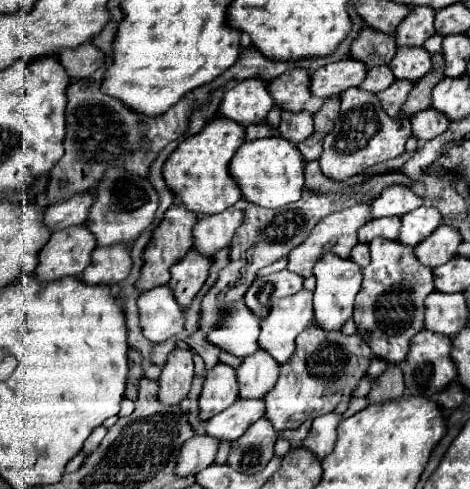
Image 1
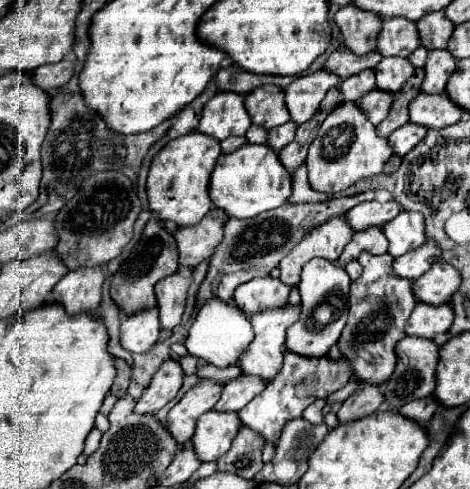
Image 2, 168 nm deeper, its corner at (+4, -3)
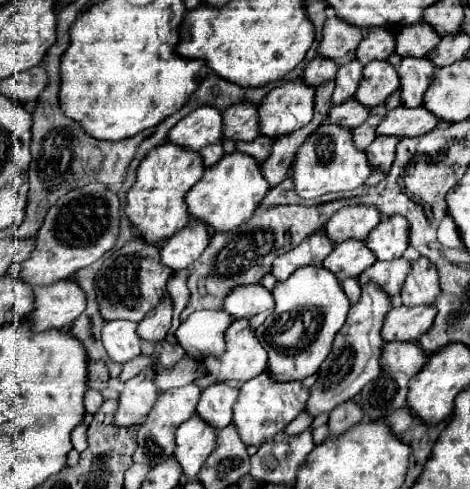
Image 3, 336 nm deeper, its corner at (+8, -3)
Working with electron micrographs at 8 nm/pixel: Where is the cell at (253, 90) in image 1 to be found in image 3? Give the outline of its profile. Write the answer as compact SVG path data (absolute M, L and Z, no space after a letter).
M198 107L168 131L168 139L190 151L218 143L222 141L222 113L214 107Z

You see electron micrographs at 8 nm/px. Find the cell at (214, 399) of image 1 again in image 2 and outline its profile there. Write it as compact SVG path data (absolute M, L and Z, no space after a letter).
M202 379L180 399L178 405L174 405L170 409L168 431L172 431L172 435L176 437L176 441L180 445L184 445L188 439L192 439L198 417L202 413L214 409L214 405L220 401L222 389L224 389L222 383Z

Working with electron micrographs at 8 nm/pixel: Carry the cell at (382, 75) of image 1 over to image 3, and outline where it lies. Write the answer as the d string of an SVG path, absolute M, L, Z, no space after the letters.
M356 59L338 67L338 73L334 79L336 87L332 93L332 105L340 105L354 95L358 83L360 83L360 75L362 75L362 65L356 63Z

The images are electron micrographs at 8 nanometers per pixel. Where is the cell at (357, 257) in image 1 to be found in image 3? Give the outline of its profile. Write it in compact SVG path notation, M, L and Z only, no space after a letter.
M346 279L346 281L342 283L342 289L344 289L350 305L354 305L354 303L360 299L360 293L362 293L362 291L360 291L360 285L358 285L356 279Z

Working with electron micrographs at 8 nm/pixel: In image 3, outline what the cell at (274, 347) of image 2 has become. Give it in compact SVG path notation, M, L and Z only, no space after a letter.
M232 321L224 333L224 341L226 341L226 351L220 357L214 357L214 355L204 357L204 375L194 381L200 389L208 387L210 383L220 383L220 381L246 383L248 379L254 379L256 375L266 371L268 355L262 349L262 345L258 343L254 331L248 329L248 321Z

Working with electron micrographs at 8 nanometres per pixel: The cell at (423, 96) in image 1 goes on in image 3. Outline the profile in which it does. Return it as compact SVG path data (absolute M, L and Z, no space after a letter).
M378 105L376 111L374 111L374 107L372 107L368 119L362 125L358 125L358 127L352 129L352 141L354 141L356 149L364 151L376 139L376 123L380 123L380 119L386 115L382 111L388 111L388 109L384 105Z

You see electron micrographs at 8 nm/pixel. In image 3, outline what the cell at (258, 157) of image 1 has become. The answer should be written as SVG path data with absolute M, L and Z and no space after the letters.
M234 151L232 155L224 155L216 167L206 169L204 177L186 193L184 201L192 217L212 227L216 233L228 233L232 227L238 227L252 217L268 191L270 187L260 175L260 165L252 157Z

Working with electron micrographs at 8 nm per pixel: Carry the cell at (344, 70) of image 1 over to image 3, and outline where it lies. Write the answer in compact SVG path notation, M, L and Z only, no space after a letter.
M298 81L274 87L258 107L260 135L278 139L308 125L314 111L314 89Z

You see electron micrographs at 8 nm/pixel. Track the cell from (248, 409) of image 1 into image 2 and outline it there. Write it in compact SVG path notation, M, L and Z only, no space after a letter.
M208 411L200 415L192 437L192 445L196 447L200 459L216 461L220 455L224 455L230 449L232 439L238 435L240 425L242 421L234 411Z

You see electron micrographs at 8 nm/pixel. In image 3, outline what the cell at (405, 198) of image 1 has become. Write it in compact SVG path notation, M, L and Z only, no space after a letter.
M352 205L332 215L324 231L332 243L342 243L348 239L364 241L378 223L380 223L380 213L374 207Z

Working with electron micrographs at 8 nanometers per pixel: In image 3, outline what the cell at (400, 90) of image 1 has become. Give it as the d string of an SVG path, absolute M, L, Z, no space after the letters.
M348 99L346 103L342 105L336 105L328 111L328 117L326 121L328 123L334 123L334 125L342 125L342 127L358 127L360 123L364 123L364 119L368 117L370 109L364 107L364 105L358 105L356 99Z

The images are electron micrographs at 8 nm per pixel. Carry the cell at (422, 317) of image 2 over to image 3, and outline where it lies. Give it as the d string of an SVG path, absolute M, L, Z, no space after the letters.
M434 305L424 307L394 307L384 317L382 327L382 339L388 341L412 341L416 343L424 331L432 325L432 319L436 317Z

